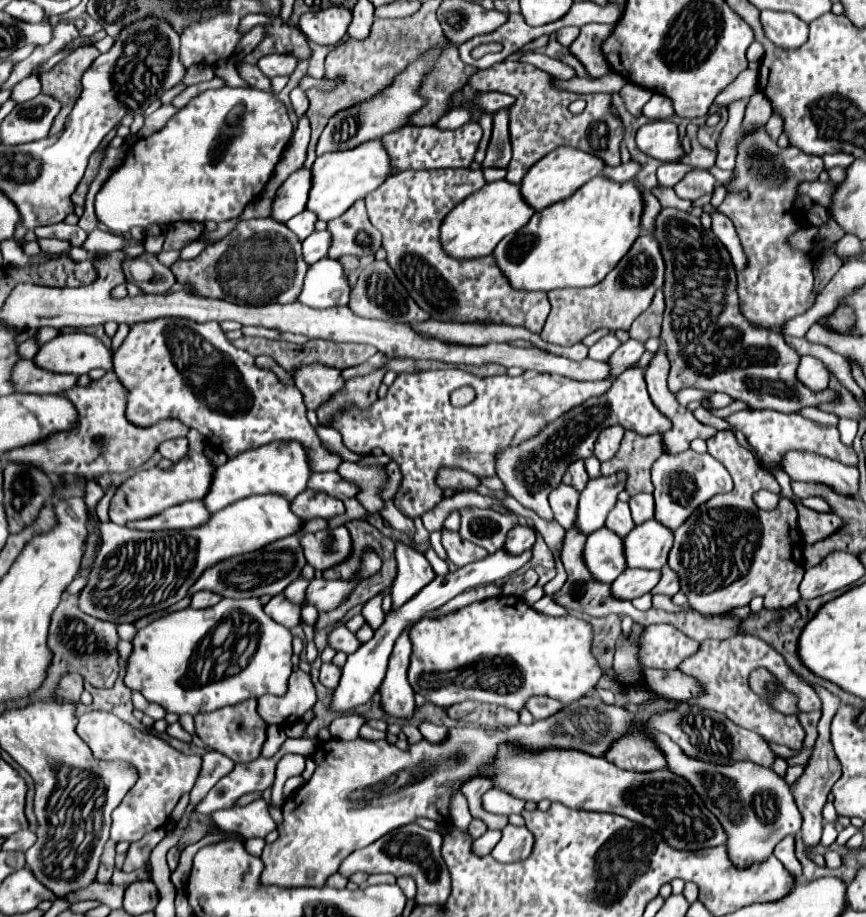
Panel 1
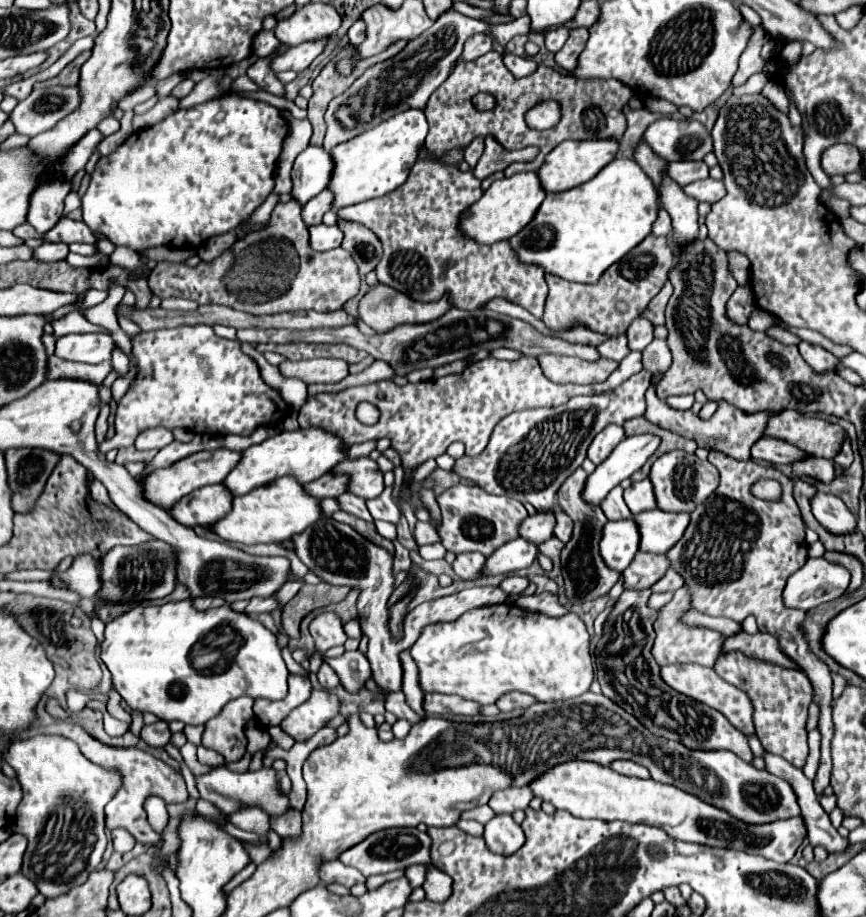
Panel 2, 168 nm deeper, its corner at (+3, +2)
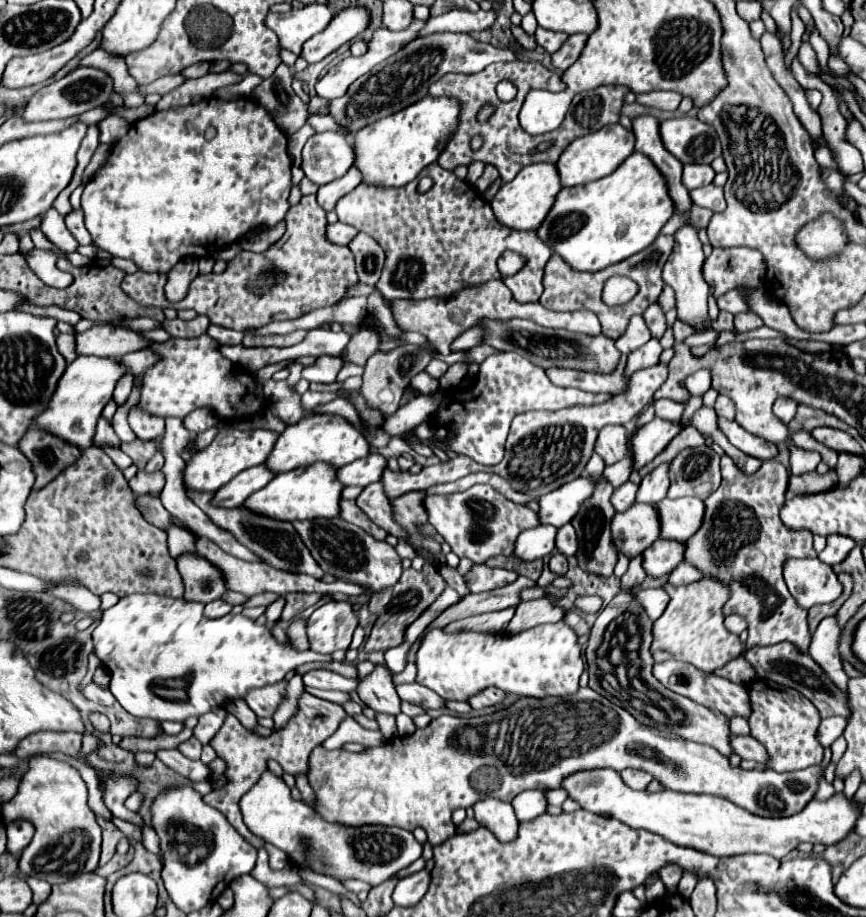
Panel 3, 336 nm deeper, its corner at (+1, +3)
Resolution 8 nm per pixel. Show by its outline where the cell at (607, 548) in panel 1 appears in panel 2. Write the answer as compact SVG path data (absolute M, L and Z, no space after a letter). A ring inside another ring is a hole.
M616 520L606 522L600 538L600 554L610 570L622 572L638 552L638 528L636 522Z

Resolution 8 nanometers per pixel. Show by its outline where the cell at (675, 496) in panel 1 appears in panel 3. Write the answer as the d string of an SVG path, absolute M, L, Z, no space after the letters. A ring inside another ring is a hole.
M708 445L680 451L670 465L670 483L670 499L706 499L720 485L720 455Z

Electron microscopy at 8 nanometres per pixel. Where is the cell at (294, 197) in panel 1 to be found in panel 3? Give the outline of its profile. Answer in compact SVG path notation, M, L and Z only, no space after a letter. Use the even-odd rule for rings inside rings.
M334 131L316 133L304 145L302 159L306 177L318 185L326 185L342 177L352 167L352 141L348 141L346 135Z

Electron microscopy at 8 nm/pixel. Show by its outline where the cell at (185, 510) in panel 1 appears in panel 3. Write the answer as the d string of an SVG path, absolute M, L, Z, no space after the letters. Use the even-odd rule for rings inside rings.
M264 463L256 465L252 469L246 469L240 475L236 475L228 485L218 489L218 493L214 497L214 505L232 509L232 507L240 505L244 499L248 499L252 493L262 489L264 485L268 485L268 481L272 481L274 477L276 477L276 473L272 473L268 469L268 465L264 465Z

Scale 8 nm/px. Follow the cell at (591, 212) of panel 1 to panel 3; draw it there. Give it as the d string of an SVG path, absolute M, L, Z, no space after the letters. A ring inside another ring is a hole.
M632 153L616 173L610 173L608 177L602 177L600 181L592 181L588 185L576 185L574 189L564 187L552 211L536 231L538 237L550 245L552 251L564 257L566 263L570 263L578 271L600 271L606 269L612 263L620 263L628 259L634 253L640 253L642 249L650 247L654 239L658 237L660 229L666 225L666 221L674 215L674 201L668 195L668 185L662 173L658 173L656 165L644 155L644 153Z

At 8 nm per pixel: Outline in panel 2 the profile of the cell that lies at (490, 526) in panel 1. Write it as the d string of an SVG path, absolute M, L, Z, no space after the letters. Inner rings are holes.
M456 484L448 488L442 496L436 498L442 510L442 528L440 540L446 550L460 552L482 552L484 556L492 554L498 546L518 538L518 524L528 516L522 502L506 496L492 496L480 486Z

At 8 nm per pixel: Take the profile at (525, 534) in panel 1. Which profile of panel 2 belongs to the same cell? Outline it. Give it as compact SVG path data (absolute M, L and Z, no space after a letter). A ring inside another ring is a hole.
M536 514L528 516L520 526L518 534L526 538L528 542L534 542L536 546L546 542L554 532L554 514Z

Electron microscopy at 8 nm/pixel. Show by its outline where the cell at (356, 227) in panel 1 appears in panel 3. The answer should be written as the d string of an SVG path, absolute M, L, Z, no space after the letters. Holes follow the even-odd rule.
M358 233L348 247L356 257L358 279L366 285L376 285L384 265L384 249L366 233Z

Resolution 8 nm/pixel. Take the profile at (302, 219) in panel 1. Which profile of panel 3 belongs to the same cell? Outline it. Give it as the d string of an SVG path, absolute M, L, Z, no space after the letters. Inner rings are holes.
M350 167L344 177L334 179L334 181L330 181L330 183L326 183L326 185L322 185L322 187L318 189L318 203L320 203L326 211L332 211L334 205L336 205L336 201L338 201L340 197L344 197L346 193L350 193L354 187L358 187L360 181L362 181L360 169Z

